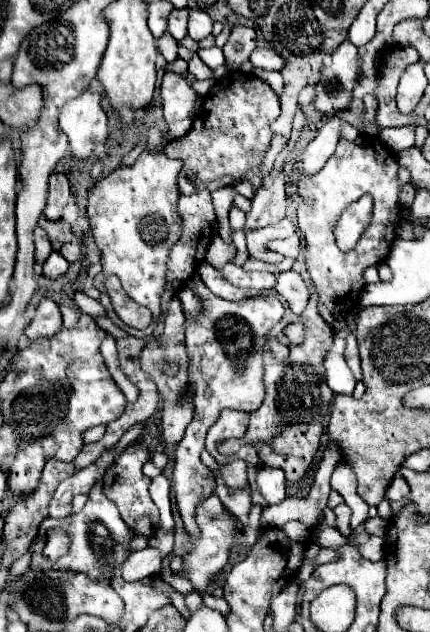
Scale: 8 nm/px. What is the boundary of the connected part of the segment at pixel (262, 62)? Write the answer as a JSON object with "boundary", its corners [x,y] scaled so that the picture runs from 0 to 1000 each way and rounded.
{"boundary":[[[591,78],[586,90],[581,90],[581,100],[591,106],[619,109],[619,112],[656,112],[656,106],[665,103],[660,93],[633,78]]]}

